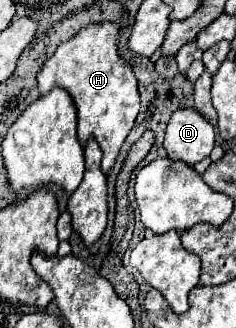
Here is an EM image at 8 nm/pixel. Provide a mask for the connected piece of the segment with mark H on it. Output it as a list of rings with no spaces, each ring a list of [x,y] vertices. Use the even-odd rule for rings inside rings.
[[[104,22],[80,30],[74,38],[60,44],[54,56],[50,56],[38,72],[38,90],[42,96],[48,94],[54,86],[68,90],[72,96],[78,110],[78,140],[82,146],[86,146],[90,136],[98,140],[104,152],[102,172],[106,176],[112,170],[140,110],[138,82],[134,78],[132,66],[116,54],[118,28],[120,26],[116,22]]]

